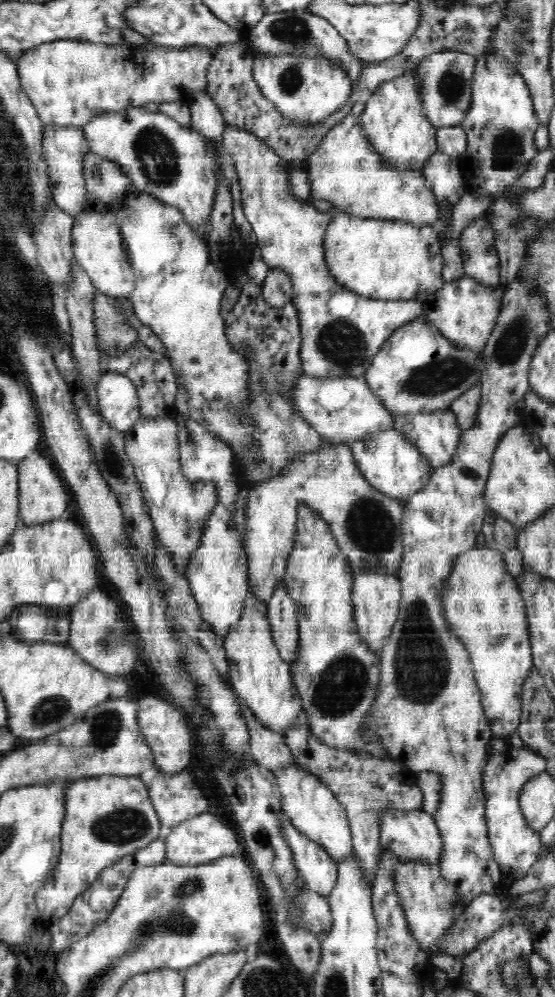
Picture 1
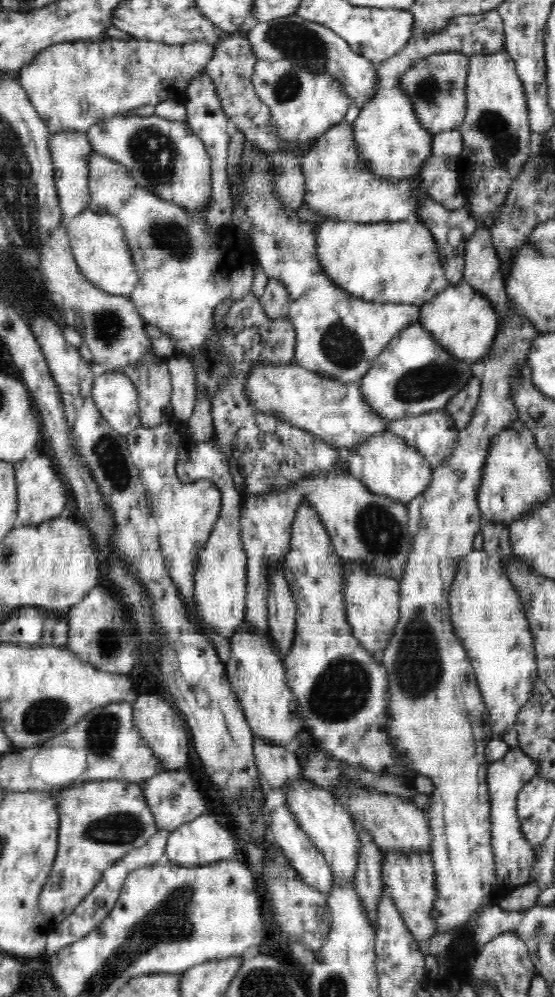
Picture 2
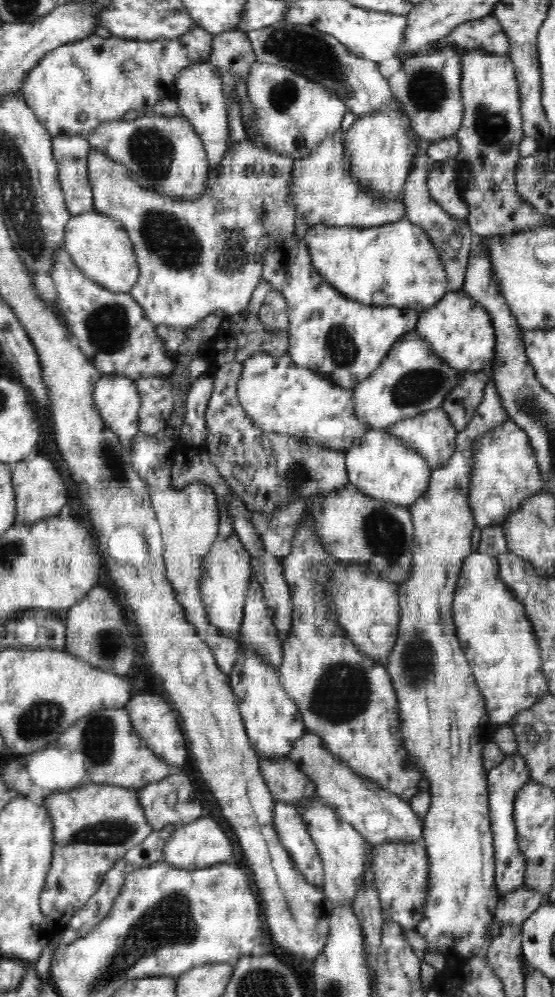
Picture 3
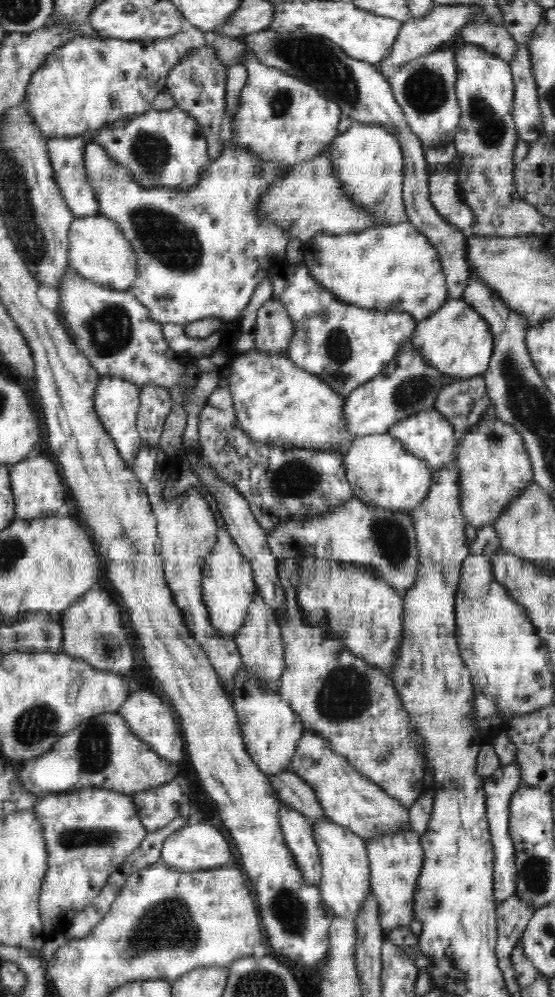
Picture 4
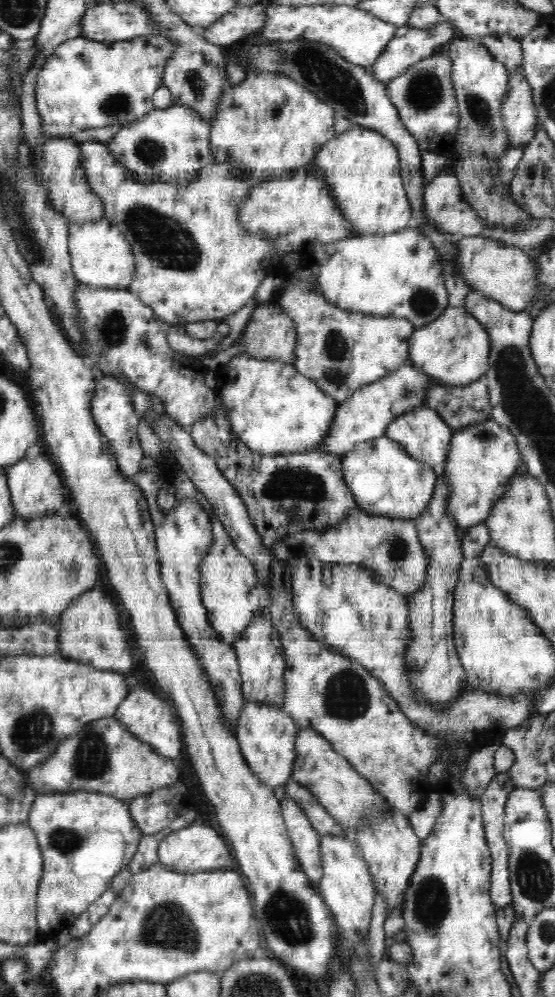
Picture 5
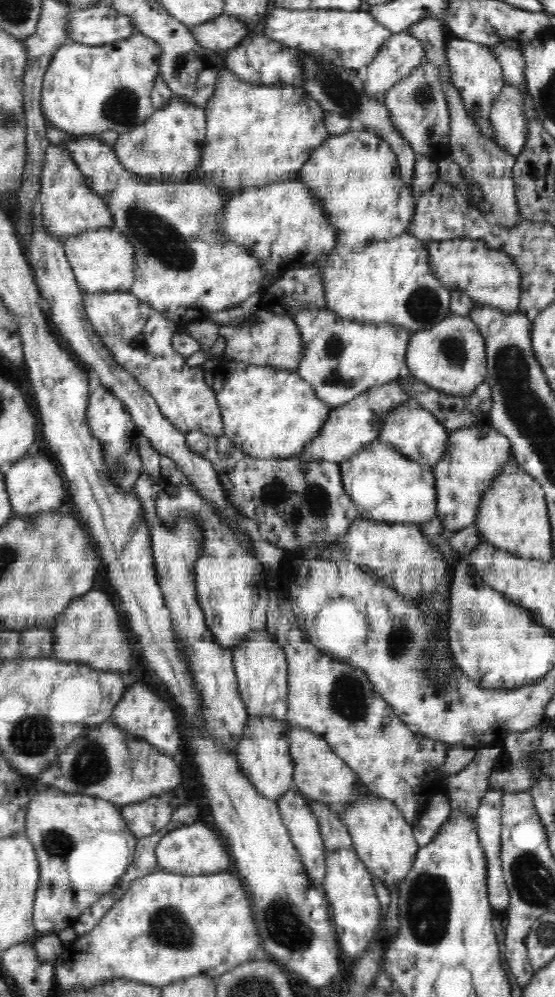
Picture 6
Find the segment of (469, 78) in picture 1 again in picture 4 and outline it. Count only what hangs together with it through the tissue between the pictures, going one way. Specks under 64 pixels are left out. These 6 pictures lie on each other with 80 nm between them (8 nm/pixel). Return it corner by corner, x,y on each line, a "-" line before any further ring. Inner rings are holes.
450,45
410,60
388,78
408,126
426,149
448,146
454,141
461,117
461,108
455,91
456,75
458,68
455,52

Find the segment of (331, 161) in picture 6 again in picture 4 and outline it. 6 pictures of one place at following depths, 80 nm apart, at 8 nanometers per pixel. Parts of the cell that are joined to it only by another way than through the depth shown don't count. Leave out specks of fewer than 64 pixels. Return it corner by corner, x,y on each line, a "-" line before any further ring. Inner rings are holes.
354,121
331,143
332,160
336,160
336,176
344,180
347,195
360,204
359,208
376,212
374,227
409,221
403,199
403,149
398,136
391,129
384,128
383,124

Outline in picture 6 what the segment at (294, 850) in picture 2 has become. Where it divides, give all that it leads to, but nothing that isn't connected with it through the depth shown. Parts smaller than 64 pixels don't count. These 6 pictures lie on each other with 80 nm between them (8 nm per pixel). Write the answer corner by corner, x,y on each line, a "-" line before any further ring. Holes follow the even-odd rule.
291,788
277,801
284,826
298,851
312,886
320,887
326,876
325,846
318,819
314,817
308,799

